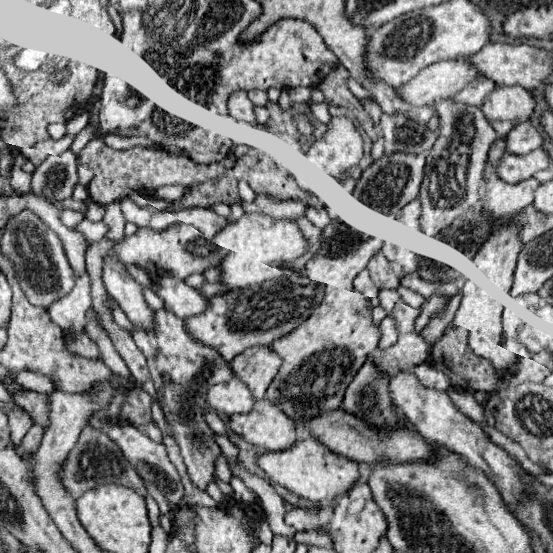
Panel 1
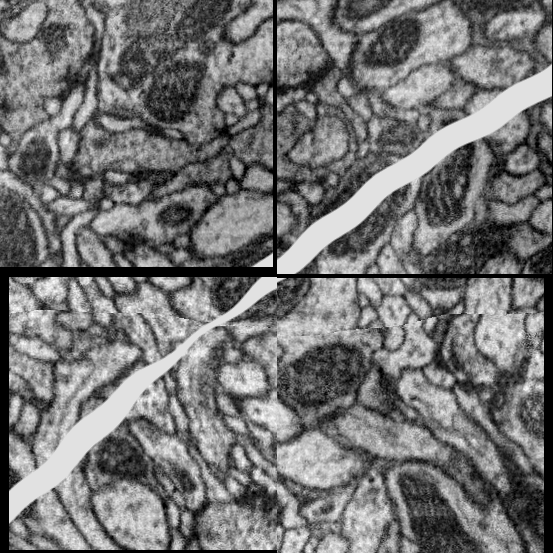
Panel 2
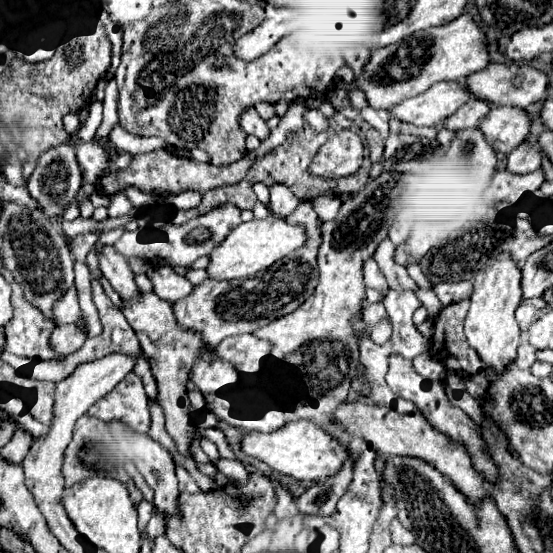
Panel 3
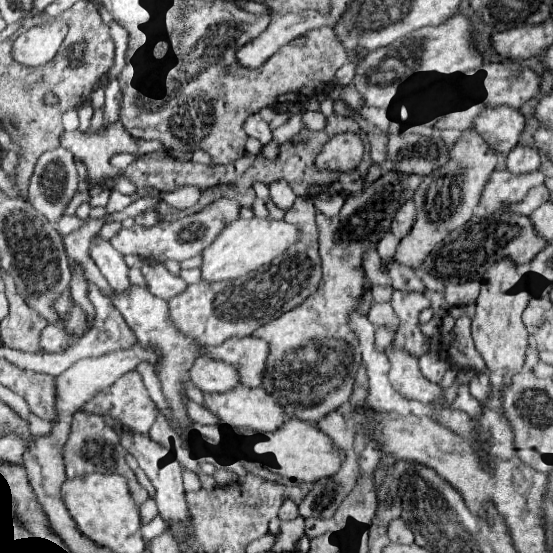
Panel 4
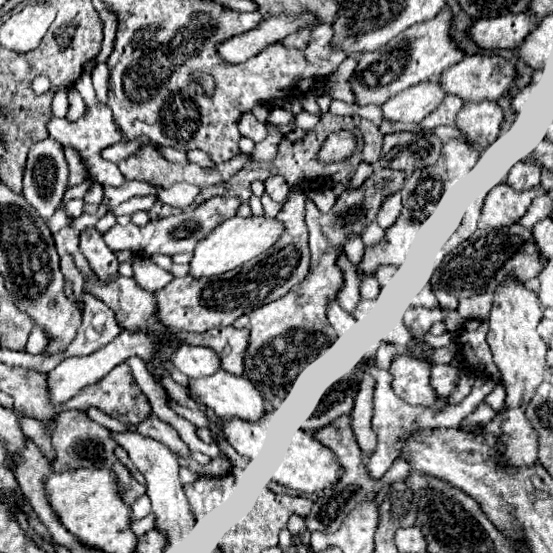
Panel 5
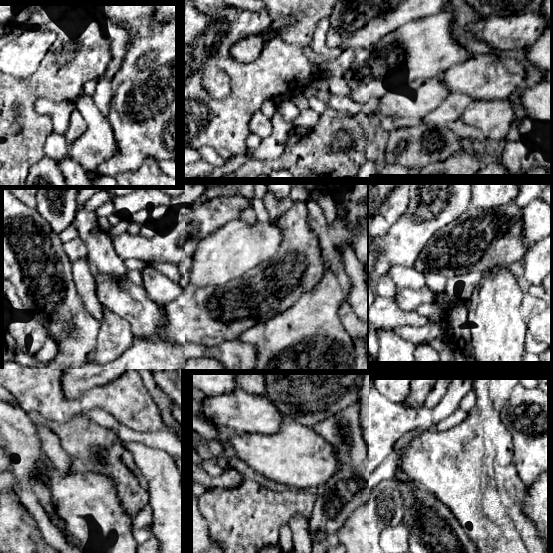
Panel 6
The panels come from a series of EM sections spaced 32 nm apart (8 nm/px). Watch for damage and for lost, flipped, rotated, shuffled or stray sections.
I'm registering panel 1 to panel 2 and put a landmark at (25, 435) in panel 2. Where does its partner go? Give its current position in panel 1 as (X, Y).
(24, 461)

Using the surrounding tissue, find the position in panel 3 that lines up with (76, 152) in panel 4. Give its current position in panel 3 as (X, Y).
(77, 153)

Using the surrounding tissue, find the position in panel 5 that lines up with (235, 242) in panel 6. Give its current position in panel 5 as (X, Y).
(232, 239)

